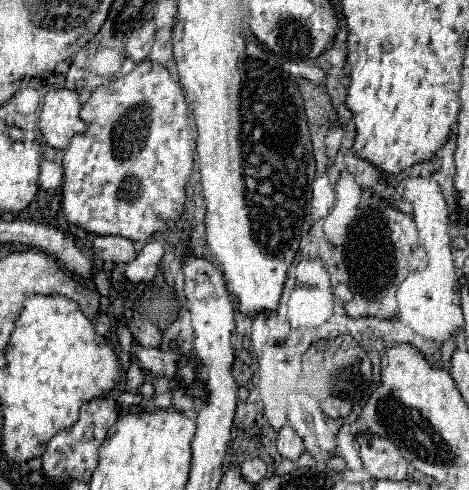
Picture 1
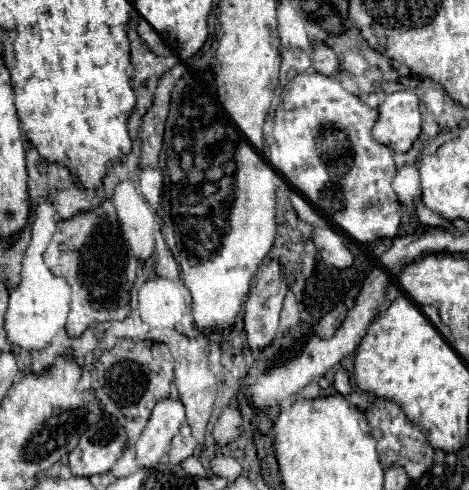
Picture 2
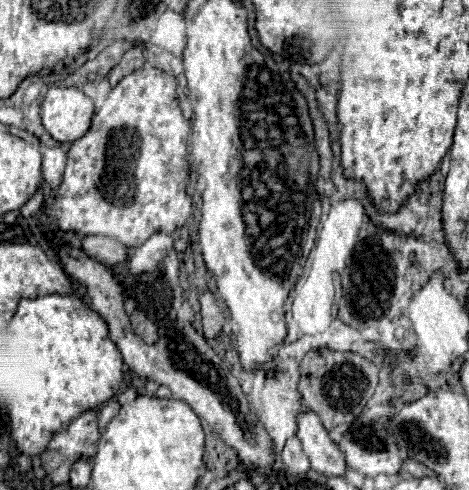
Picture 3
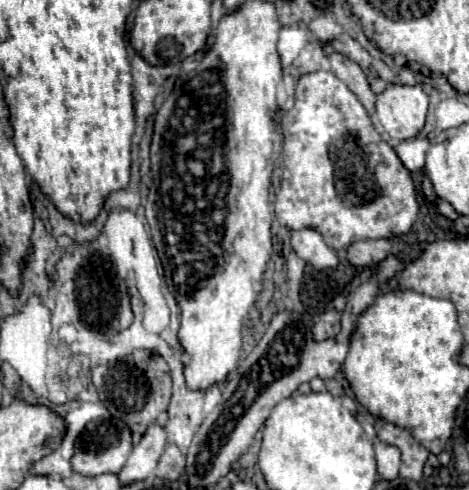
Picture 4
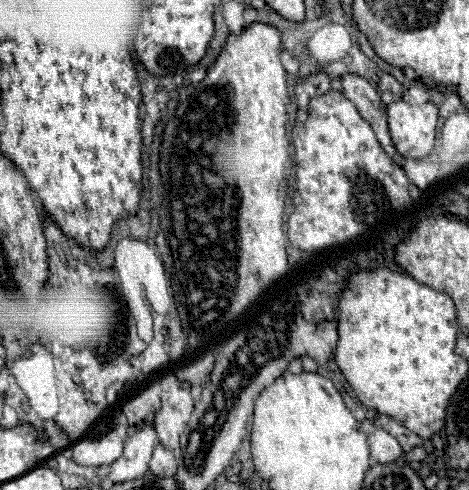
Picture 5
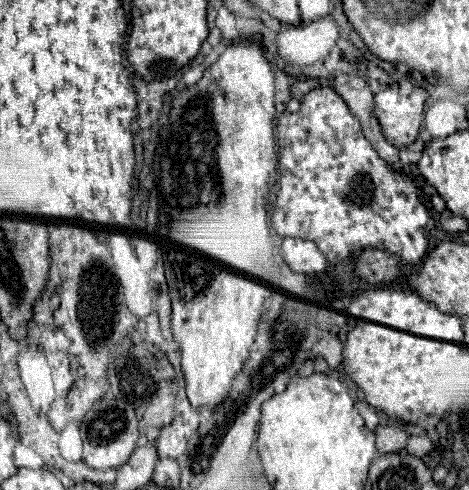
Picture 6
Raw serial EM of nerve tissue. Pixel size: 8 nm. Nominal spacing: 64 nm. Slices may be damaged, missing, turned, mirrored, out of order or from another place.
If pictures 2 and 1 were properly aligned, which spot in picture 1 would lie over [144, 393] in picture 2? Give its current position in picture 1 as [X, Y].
[329, 398]

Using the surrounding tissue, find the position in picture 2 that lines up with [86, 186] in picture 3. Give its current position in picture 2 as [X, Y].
[372, 195]

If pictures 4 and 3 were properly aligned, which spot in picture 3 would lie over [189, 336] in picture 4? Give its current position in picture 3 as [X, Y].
[279, 336]

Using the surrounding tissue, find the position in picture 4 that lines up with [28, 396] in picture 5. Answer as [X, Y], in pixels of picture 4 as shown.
[21, 384]

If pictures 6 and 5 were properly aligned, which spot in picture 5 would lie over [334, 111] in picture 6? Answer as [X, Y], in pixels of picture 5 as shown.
[346, 119]

